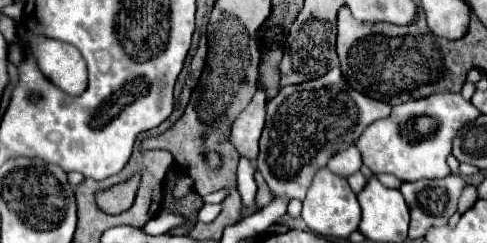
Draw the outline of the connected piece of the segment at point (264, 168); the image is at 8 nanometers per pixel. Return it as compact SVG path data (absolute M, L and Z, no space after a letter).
M339 67L315 81L281 87L277 97L267 103L267 121L259 141L257 169L275 195L303 199L313 175L325 167L327 159L353 145L371 123L389 117L389 113L391 107L387 103L373 101L355 89L349 89Z

